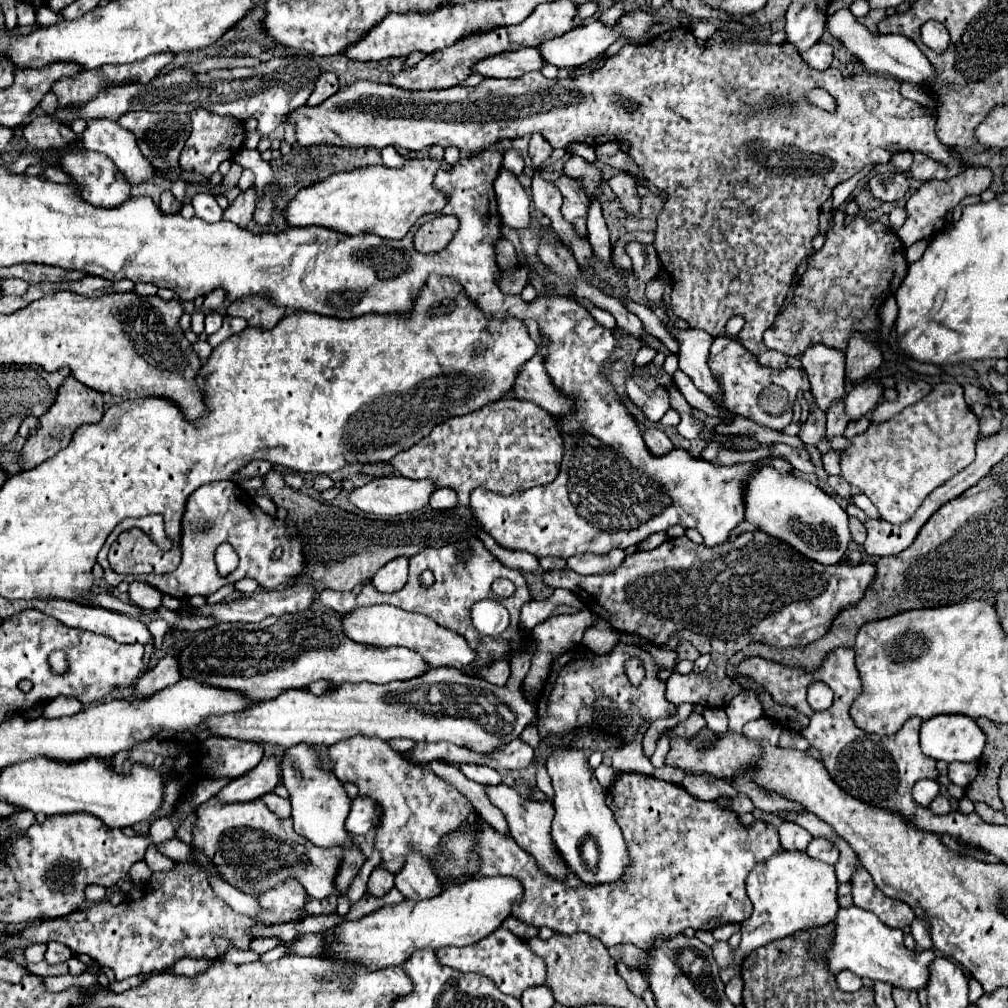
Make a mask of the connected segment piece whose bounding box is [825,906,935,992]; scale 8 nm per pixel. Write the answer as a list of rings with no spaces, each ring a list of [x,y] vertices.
[[[851,906],[851,908],[841,908],[835,918],[835,940],[833,946],[829,948],[827,962],[833,974],[839,970],[851,970],[861,978],[871,978],[871,980],[881,980],[891,986],[903,988],[903,990],[923,990],[927,988],[929,982],[929,964],[935,960],[933,950],[923,950],[923,952],[913,952],[907,950],[903,944],[903,932],[899,928],[889,928],[885,926],[879,918],[873,916],[873,912]]]

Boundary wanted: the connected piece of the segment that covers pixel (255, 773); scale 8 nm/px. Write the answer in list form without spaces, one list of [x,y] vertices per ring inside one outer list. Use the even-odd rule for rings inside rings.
[[[273,754],[269,758],[263,758],[257,768],[253,768],[249,774],[243,774],[241,778],[235,778],[227,786],[219,790],[215,796],[223,804],[237,804],[237,802],[251,802],[259,796],[271,792],[279,782],[279,756]]]

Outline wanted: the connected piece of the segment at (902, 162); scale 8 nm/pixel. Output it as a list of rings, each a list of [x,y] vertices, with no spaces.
[[[895,154],[891,158],[891,164],[901,172],[909,172],[909,168],[913,164],[913,154]]]

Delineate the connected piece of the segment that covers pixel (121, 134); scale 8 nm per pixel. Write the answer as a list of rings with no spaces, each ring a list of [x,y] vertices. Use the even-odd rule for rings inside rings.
[[[89,120],[81,142],[87,150],[109,156],[117,168],[117,174],[131,186],[145,184],[155,176],[151,162],[139,152],[135,138],[113,120]]]

